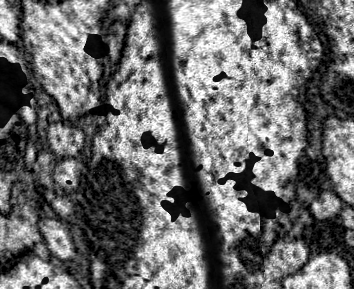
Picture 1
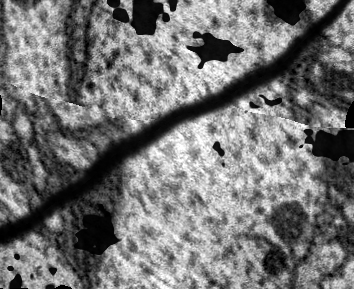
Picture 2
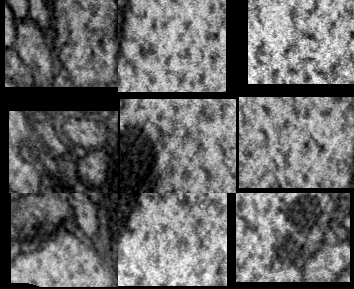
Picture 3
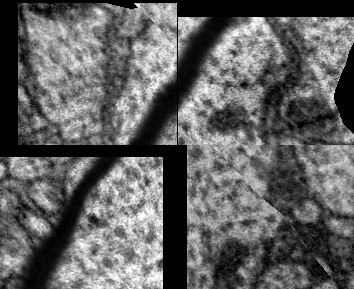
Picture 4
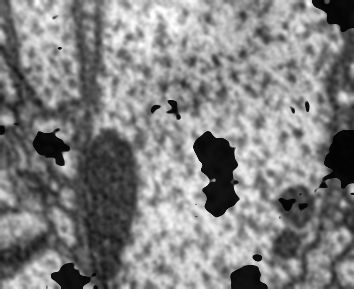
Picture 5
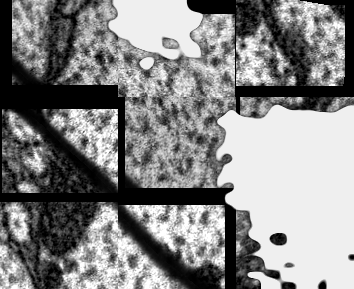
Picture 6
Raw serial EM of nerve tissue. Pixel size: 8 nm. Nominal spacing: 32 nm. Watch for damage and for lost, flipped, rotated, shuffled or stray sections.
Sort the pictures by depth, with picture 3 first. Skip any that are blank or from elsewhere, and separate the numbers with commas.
3, 5, 2, 1, 6, 4

